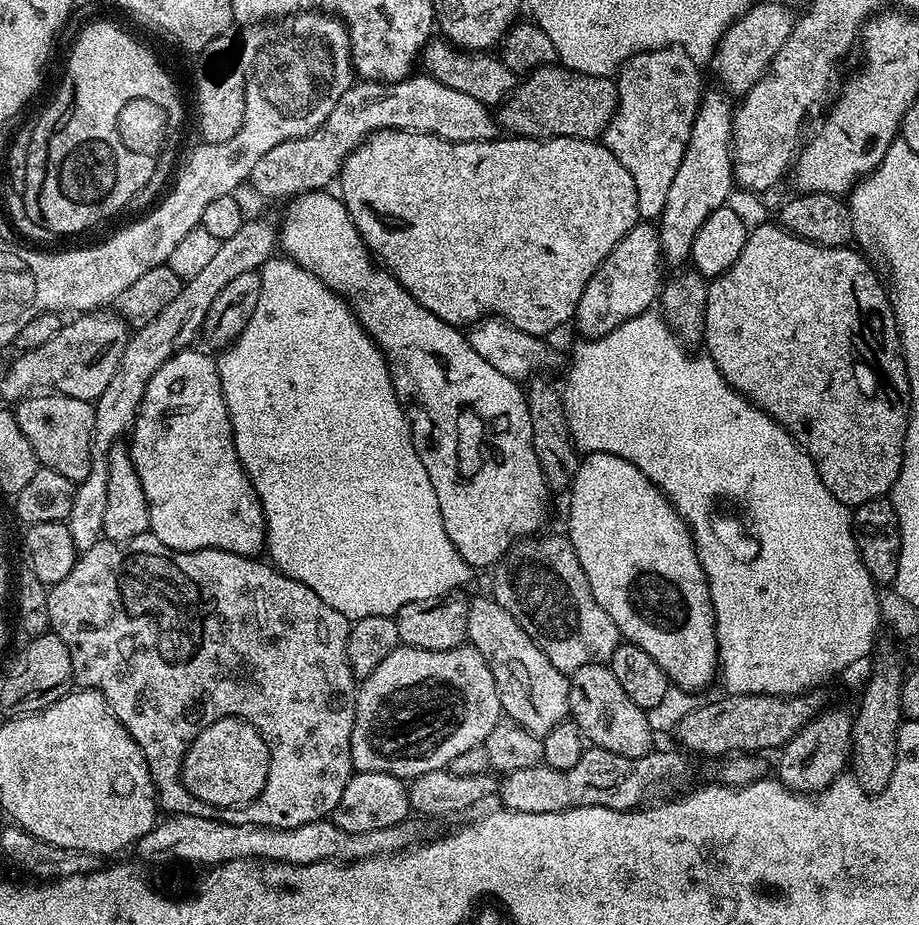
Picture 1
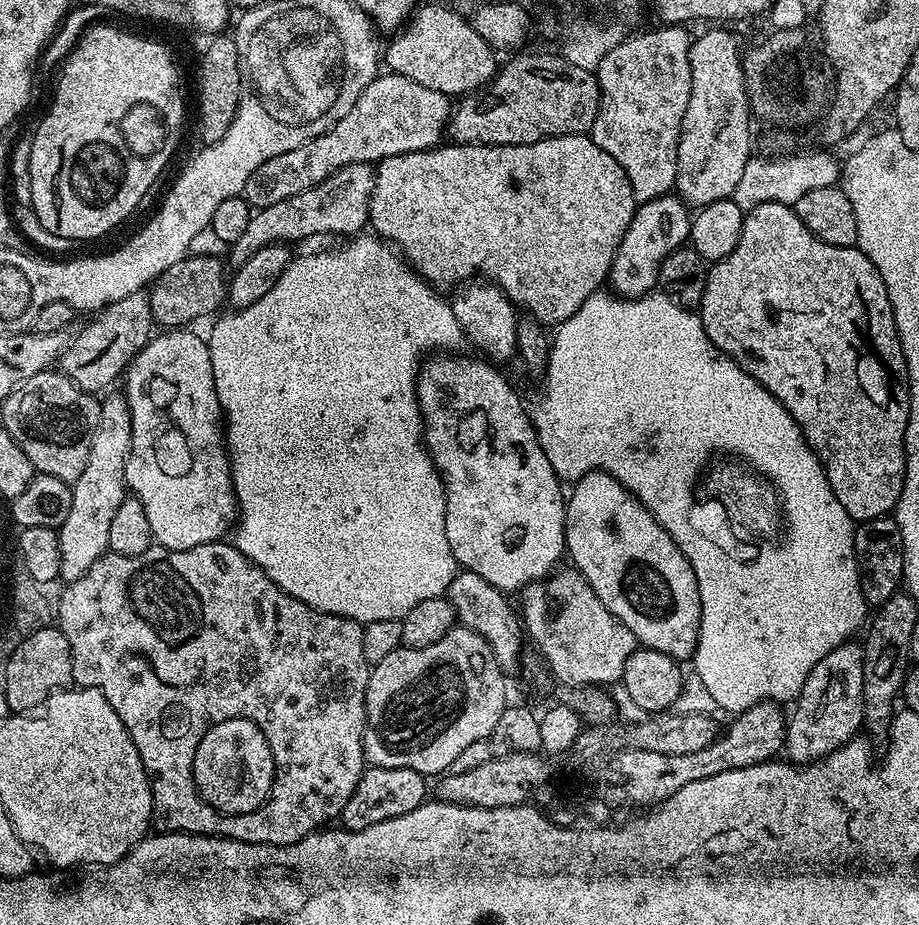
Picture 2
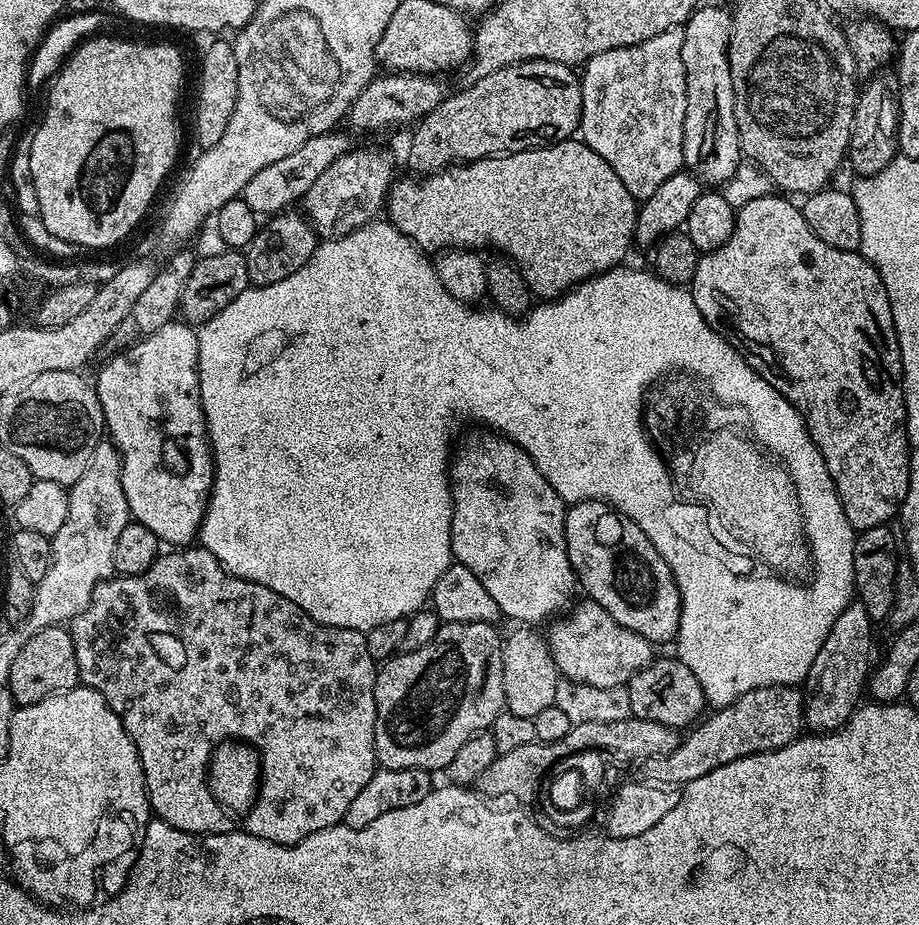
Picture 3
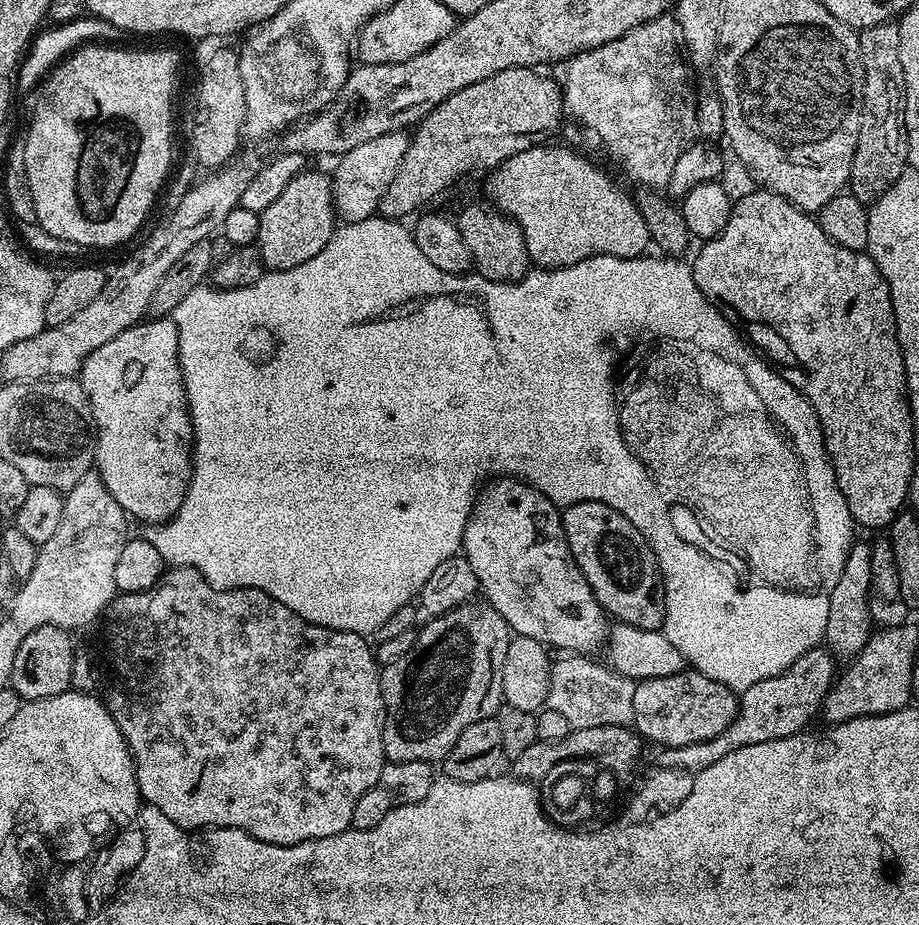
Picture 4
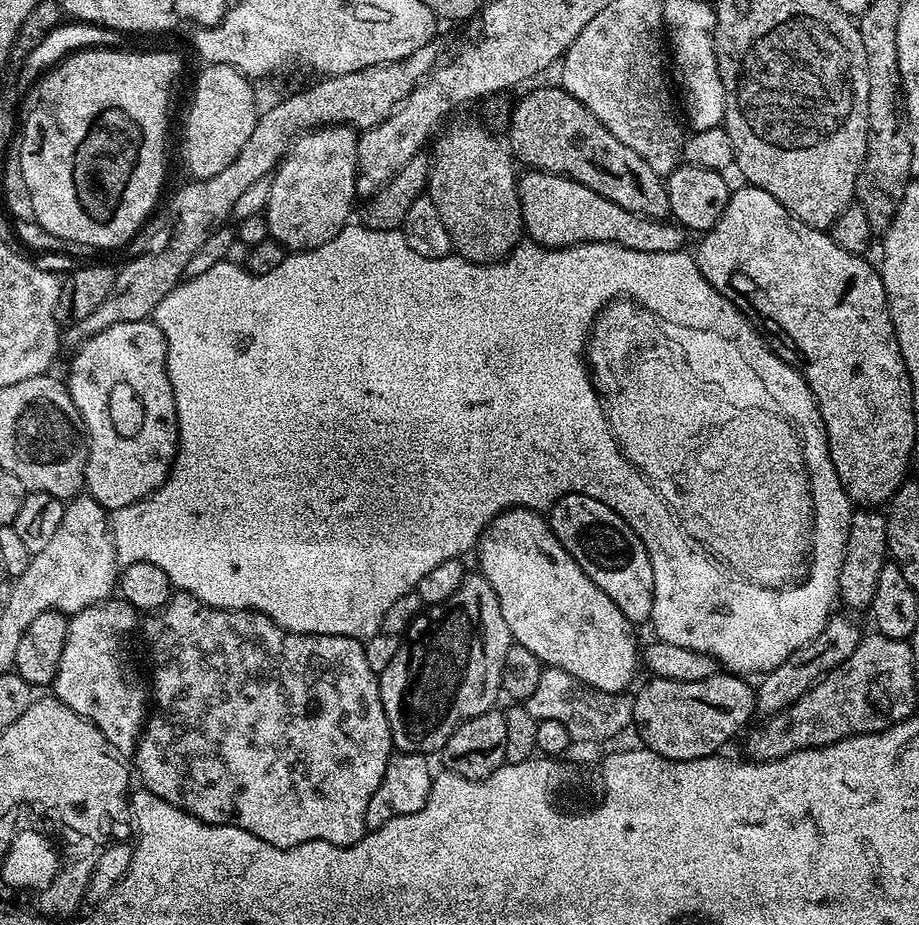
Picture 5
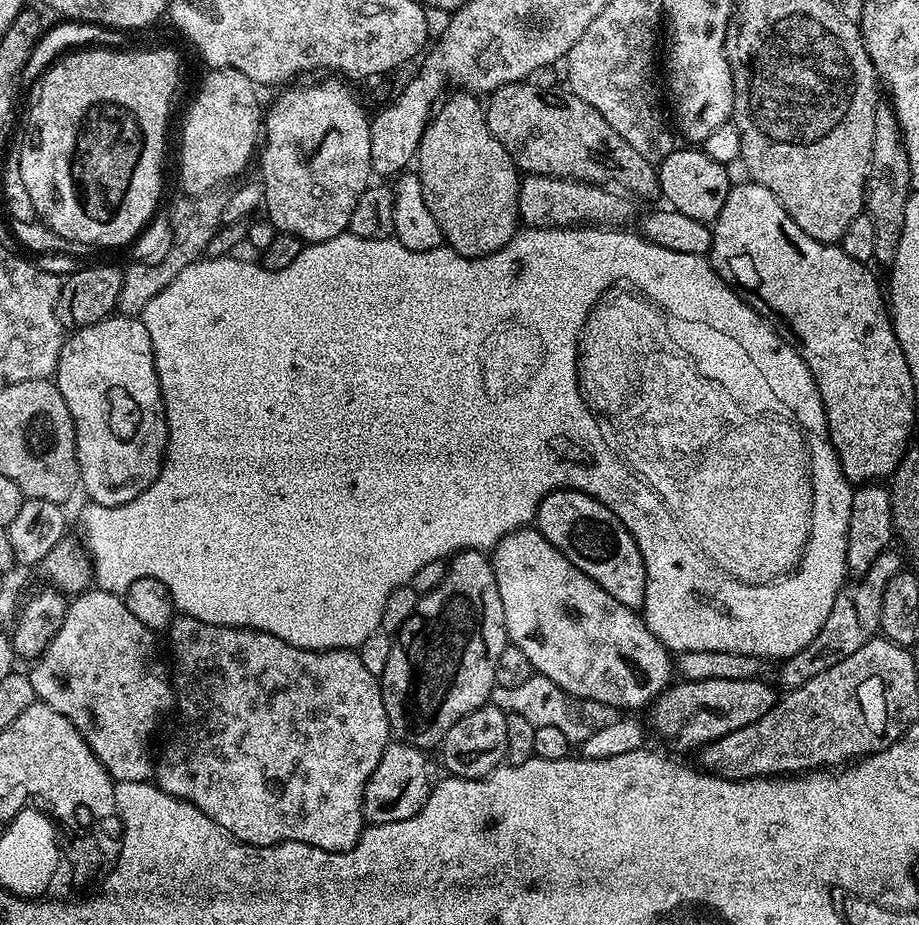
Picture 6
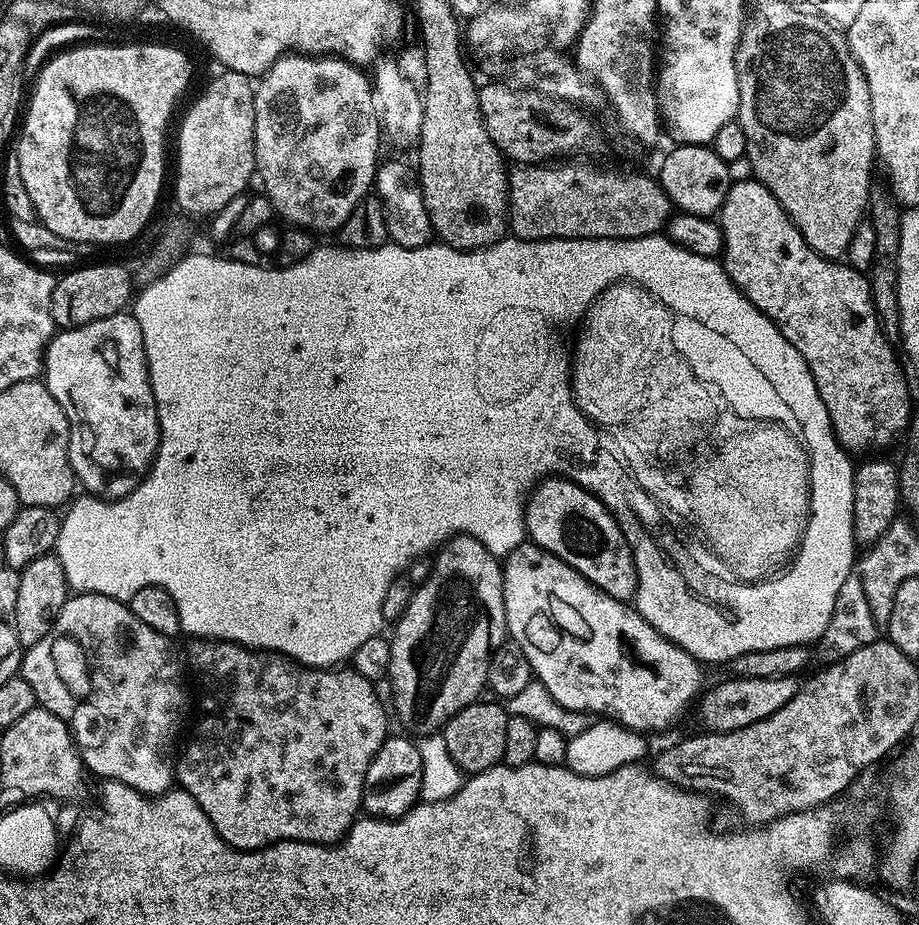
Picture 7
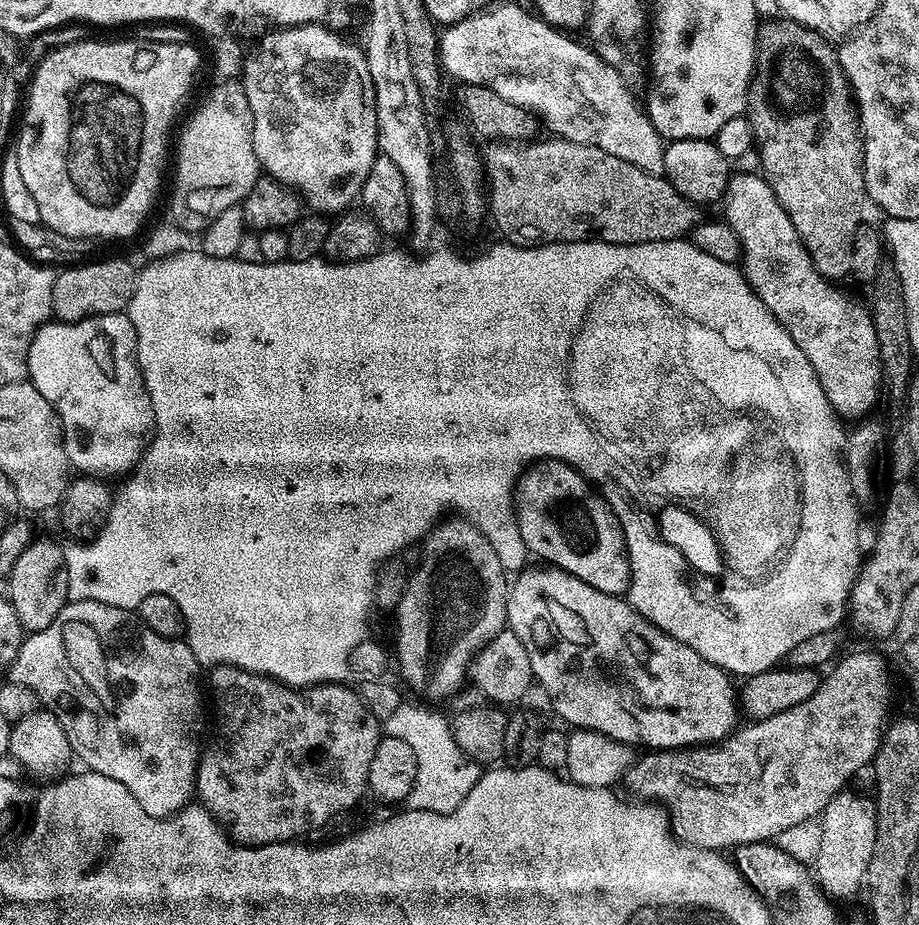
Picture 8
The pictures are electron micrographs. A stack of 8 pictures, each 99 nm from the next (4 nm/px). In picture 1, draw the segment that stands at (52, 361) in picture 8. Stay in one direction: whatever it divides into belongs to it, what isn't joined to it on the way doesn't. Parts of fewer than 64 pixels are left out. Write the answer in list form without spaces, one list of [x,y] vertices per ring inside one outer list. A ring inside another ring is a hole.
[[[190,347],[176,352],[154,370],[154,378],[150,378],[140,411],[136,414],[136,422],[130,428],[130,451],[142,490],[146,490],[150,532],[179,552],[221,548],[256,558],[266,548],[264,511],[232,441],[232,423],[222,398],[217,361],[196,351],[195,347]]]

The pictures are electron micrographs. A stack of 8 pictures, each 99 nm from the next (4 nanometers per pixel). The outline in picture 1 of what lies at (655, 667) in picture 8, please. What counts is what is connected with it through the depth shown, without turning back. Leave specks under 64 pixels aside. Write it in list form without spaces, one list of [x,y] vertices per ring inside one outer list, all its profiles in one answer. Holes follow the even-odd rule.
[[[328,190],[303,192],[300,196],[291,197],[287,201],[288,209],[284,212],[284,221],[279,221],[278,224],[279,247],[282,252],[284,248],[283,255],[287,259],[295,260],[303,268],[310,270],[310,274],[317,276],[330,291],[337,292],[339,296],[343,296],[348,301],[348,307],[356,315],[356,321],[368,331],[368,335],[375,340],[381,352],[384,353],[384,359],[390,365],[392,384],[396,388],[396,396],[404,407],[404,413],[408,415],[408,425],[412,431],[414,450],[418,450],[418,458],[422,458],[422,466],[426,466],[426,474],[430,474],[434,494],[438,494],[438,506],[442,514],[442,522],[446,526],[446,534],[450,538],[450,542],[454,542],[458,554],[462,554],[462,558],[471,568],[474,570],[480,570],[480,568],[491,569],[499,564],[500,559],[521,538],[535,537],[543,529],[540,527],[548,520],[550,489],[548,483],[544,481],[542,466],[538,462],[538,454],[534,452],[534,434],[530,430],[530,410],[528,409],[525,393],[517,381],[506,378],[506,374],[498,374],[498,370],[494,370],[494,366],[490,366],[490,362],[486,362],[486,358],[481,358],[478,350],[474,350],[474,346],[470,346],[467,335],[457,325],[447,324],[442,318],[430,314],[402,287],[391,272],[381,270],[378,267],[377,261],[372,253],[368,251],[368,245],[364,243],[364,239],[358,234],[358,230],[346,210],[344,201],[340,199],[339,195],[332,193],[331,196],[330,193],[331,191]]]

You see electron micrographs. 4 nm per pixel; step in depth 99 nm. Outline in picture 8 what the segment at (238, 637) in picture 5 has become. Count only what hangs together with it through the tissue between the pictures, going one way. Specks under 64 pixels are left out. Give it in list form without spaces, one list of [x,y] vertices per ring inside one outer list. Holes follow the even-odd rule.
[[[218,668],[211,673],[212,696],[216,699],[216,737],[212,745],[203,751],[200,766],[196,775],[196,791],[199,803],[221,825],[230,829],[231,835],[245,846],[257,844],[282,844],[295,841],[298,836],[307,832],[316,832],[323,824],[331,822],[335,816],[348,812],[368,792],[368,775],[370,761],[374,759],[374,750],[382,735],[381,725],[375,716],[366,714],[366,704],[359,700],[350,689],[341,683],[322,684],[305,690],[295,690],[276,683],[265,676],[257,676],[255,672],[243,672],[240,668]]]

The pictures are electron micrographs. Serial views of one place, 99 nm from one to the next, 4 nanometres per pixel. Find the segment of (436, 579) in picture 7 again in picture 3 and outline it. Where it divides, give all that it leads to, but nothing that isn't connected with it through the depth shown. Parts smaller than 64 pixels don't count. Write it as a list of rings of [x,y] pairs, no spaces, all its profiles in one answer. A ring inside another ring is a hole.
[[[454,621],[441,623],[440,629],[434,634],[434,638],[426,646],[422,646],[413,652],[400,652],[390,660],[383,661],[376,673],[376,685],[374,686],[374,698],[376,699],[376,725],[374,726],[374,746],[376,747],[376,763],[380,768],[427,768],[429,770],[447,769],[450,758],[466,746],[471,736],[491,729],[494,718],[498,718],[500,712],[505,711],[504,691],[502,690],[502,632],[495,623]]]

